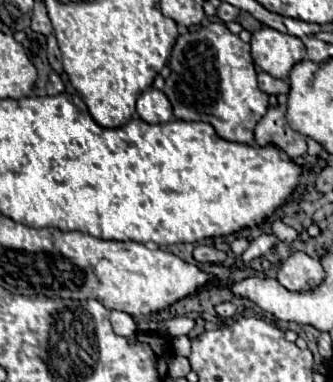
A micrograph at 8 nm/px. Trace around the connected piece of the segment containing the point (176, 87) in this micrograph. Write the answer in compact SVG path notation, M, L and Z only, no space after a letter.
M207 21L197 33L181 33L171 53L171 75L163 93L173 105L175 119L211 123L225 141L253 145L253 131L267 113L269 95L257 85L251 45L231 33L221 21Z

